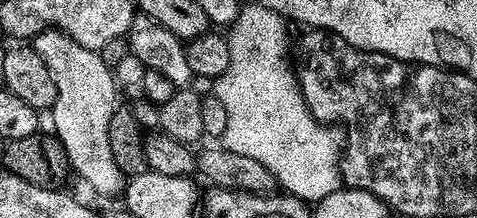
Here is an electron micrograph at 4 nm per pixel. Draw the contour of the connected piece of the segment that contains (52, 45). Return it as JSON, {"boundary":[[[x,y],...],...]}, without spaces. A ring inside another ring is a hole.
{"boundary":[[[46,28],[31,42],[36,54],[43,60],[52,95],[53,130],[58,142],[65,150],[65,157],[77,169],[77,174],[93,186],[97,194],[120,195],[125,189],[126,175],[121,172],[113,159],[108,142],[108,124],[118,105],[119,87],[112,69],[102,60],[98,51],[75,44],[61,30]]]}

